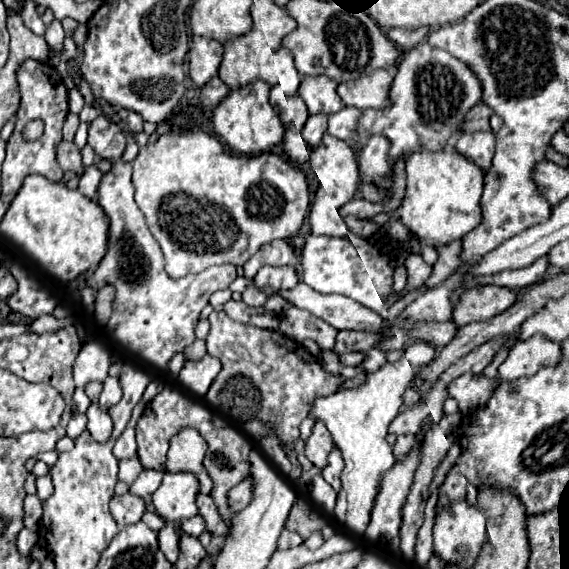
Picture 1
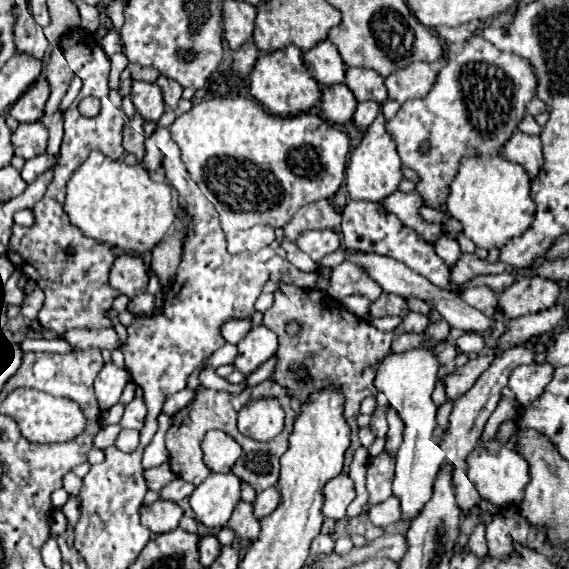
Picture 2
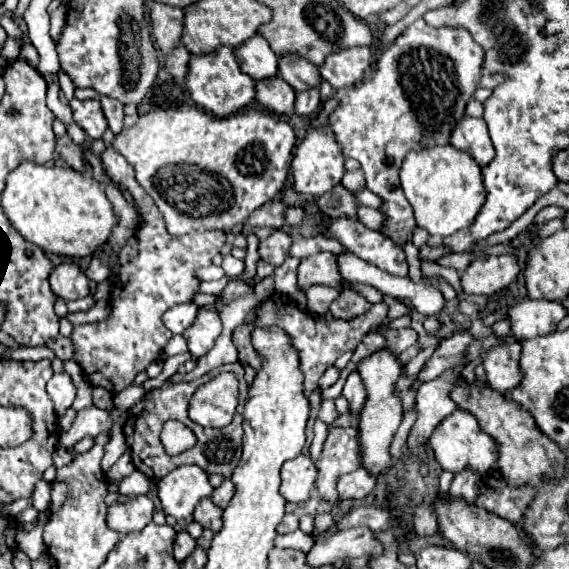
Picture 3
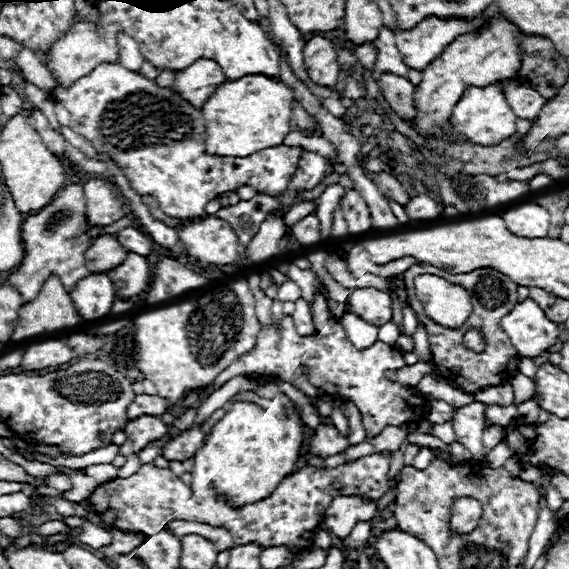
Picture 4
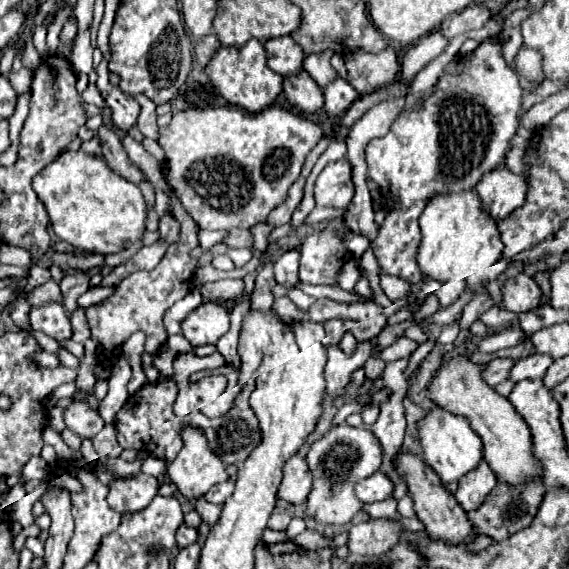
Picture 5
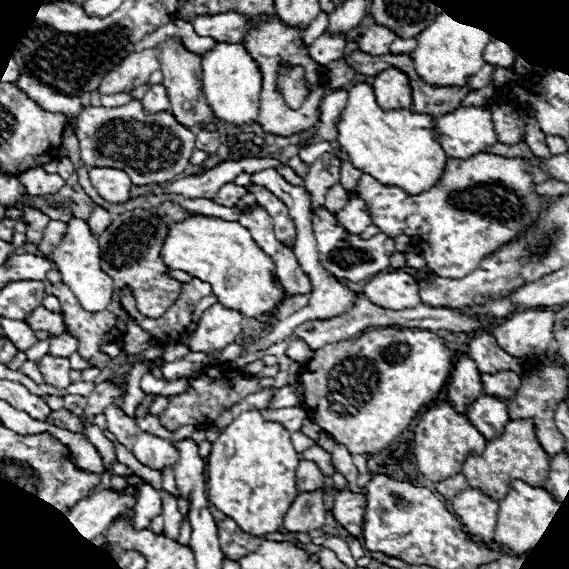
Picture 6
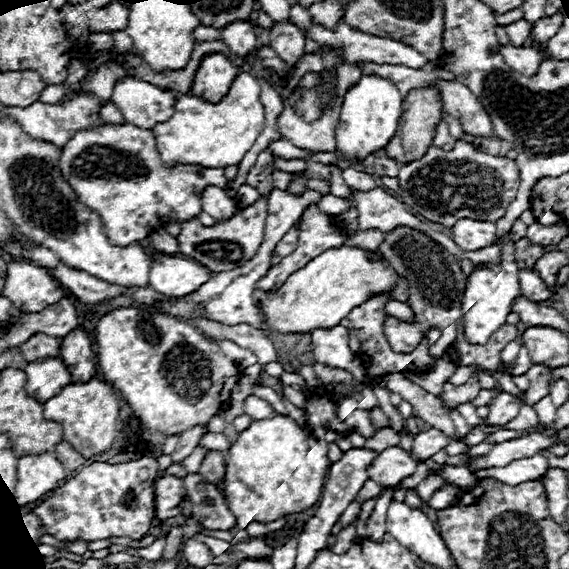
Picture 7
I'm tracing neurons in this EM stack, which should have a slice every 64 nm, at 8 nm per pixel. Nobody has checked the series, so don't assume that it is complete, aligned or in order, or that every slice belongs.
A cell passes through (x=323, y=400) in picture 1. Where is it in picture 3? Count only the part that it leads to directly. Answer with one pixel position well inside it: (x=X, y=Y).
(x=382, y=416)

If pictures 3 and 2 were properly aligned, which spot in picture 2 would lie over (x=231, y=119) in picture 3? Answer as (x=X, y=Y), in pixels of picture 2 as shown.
(x=288, y=117)

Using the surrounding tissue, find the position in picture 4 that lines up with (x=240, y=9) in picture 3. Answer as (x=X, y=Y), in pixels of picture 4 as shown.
(x=47, y=304)

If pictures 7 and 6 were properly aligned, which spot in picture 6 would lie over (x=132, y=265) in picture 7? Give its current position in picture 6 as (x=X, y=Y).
(x=432, y=290)

